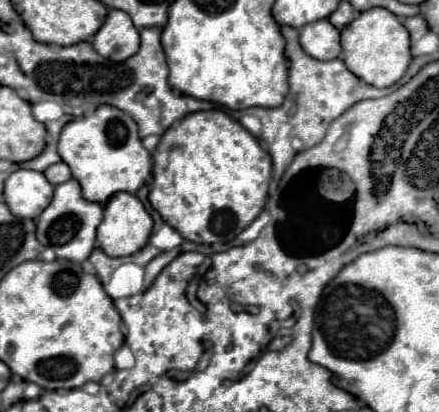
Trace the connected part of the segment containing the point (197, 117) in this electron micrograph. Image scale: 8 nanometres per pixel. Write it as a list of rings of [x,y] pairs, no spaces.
[[[221,109],[197,111],[183,117],[177,125],[169,127],[153,153],[153,183],[149,203],[165,223],[181,233],[183,239],[193,243],[225,243],[233,241],[247,225],[251,225],[263,211],[271,179],[271,155],[261,147],[239,121],[233,121]]]

